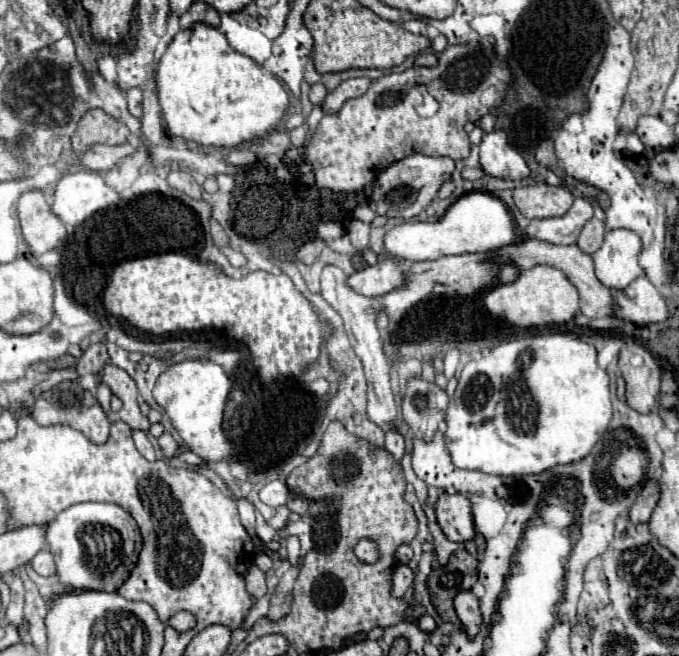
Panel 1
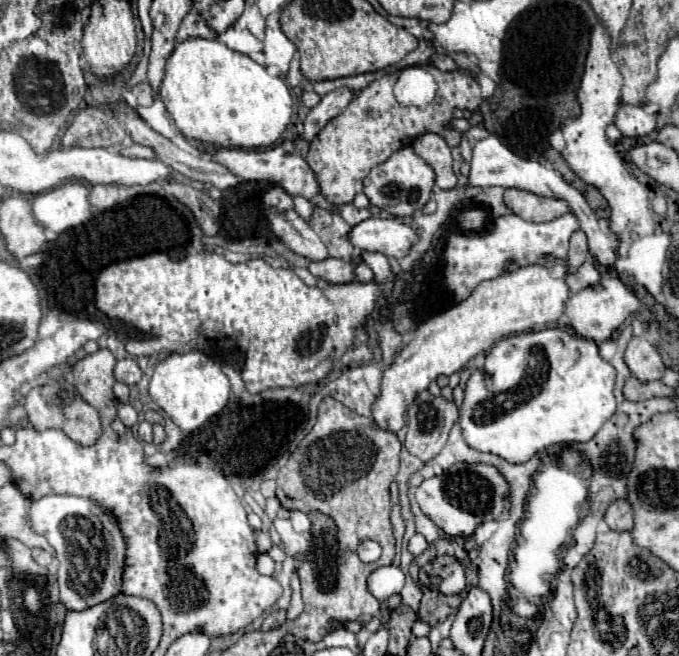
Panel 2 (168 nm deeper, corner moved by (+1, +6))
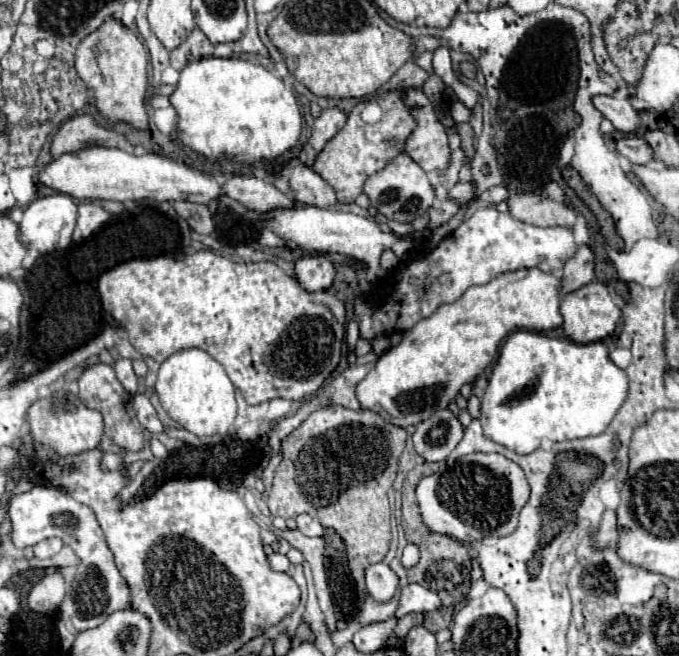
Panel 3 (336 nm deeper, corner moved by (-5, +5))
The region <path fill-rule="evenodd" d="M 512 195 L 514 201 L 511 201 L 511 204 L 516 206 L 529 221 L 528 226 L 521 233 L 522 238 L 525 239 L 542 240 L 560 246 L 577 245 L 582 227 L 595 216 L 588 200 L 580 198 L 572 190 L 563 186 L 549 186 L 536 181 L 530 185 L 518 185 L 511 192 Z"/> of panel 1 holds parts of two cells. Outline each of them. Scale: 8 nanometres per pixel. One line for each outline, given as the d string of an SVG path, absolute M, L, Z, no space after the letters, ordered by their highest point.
M541 181L518 185L511 192L512 195L514 201L511 201L511 204L516 206L528 221L562 216L570 210L576 197L576 194L566 187L549 186Z
M576 195L574 203L566 214L529 221L521 236L525 239L542 240L560 246L577 245L582 227L593 216L595 212L592 212L590 202Z

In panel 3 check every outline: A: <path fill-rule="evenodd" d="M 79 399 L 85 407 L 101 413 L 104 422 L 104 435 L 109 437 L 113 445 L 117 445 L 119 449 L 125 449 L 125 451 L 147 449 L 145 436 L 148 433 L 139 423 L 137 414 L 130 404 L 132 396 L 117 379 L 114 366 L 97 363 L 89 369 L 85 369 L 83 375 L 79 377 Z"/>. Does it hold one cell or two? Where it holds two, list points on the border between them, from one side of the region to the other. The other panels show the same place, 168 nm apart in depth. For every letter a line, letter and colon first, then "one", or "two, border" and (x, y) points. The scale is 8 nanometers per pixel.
A: one

